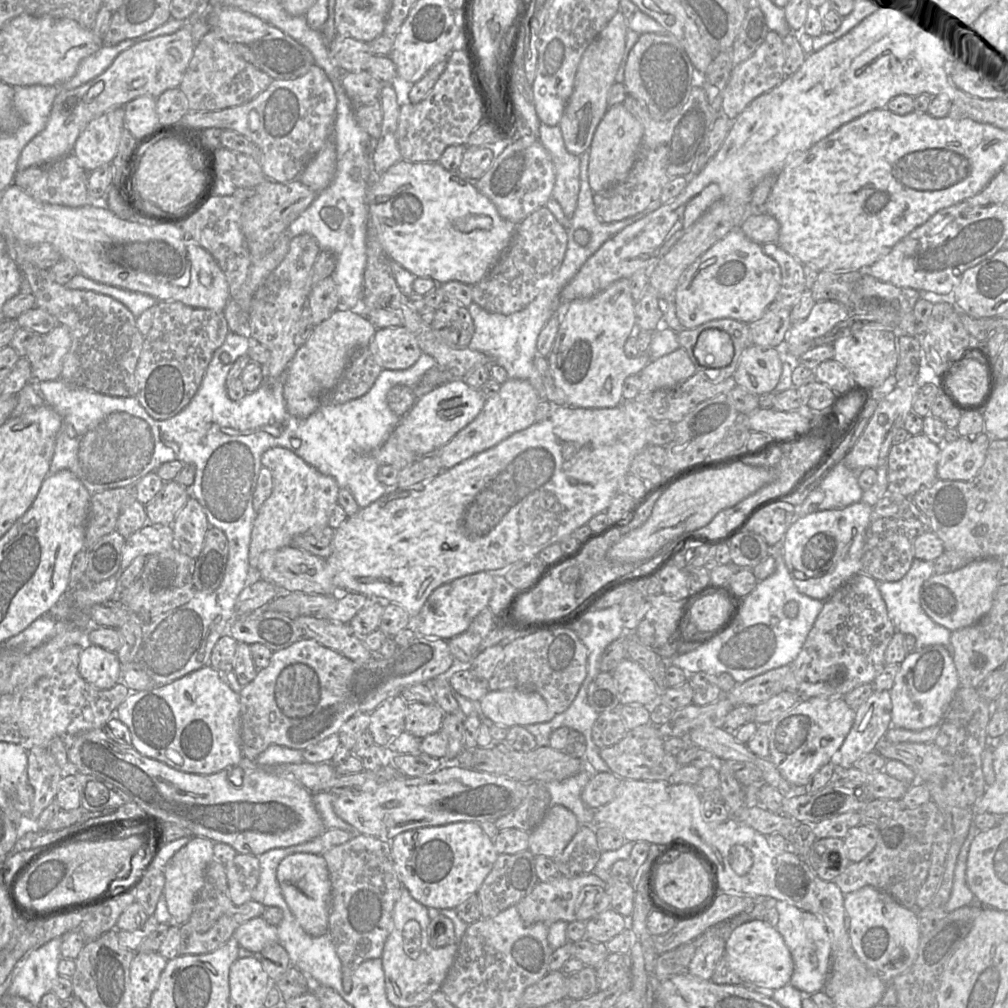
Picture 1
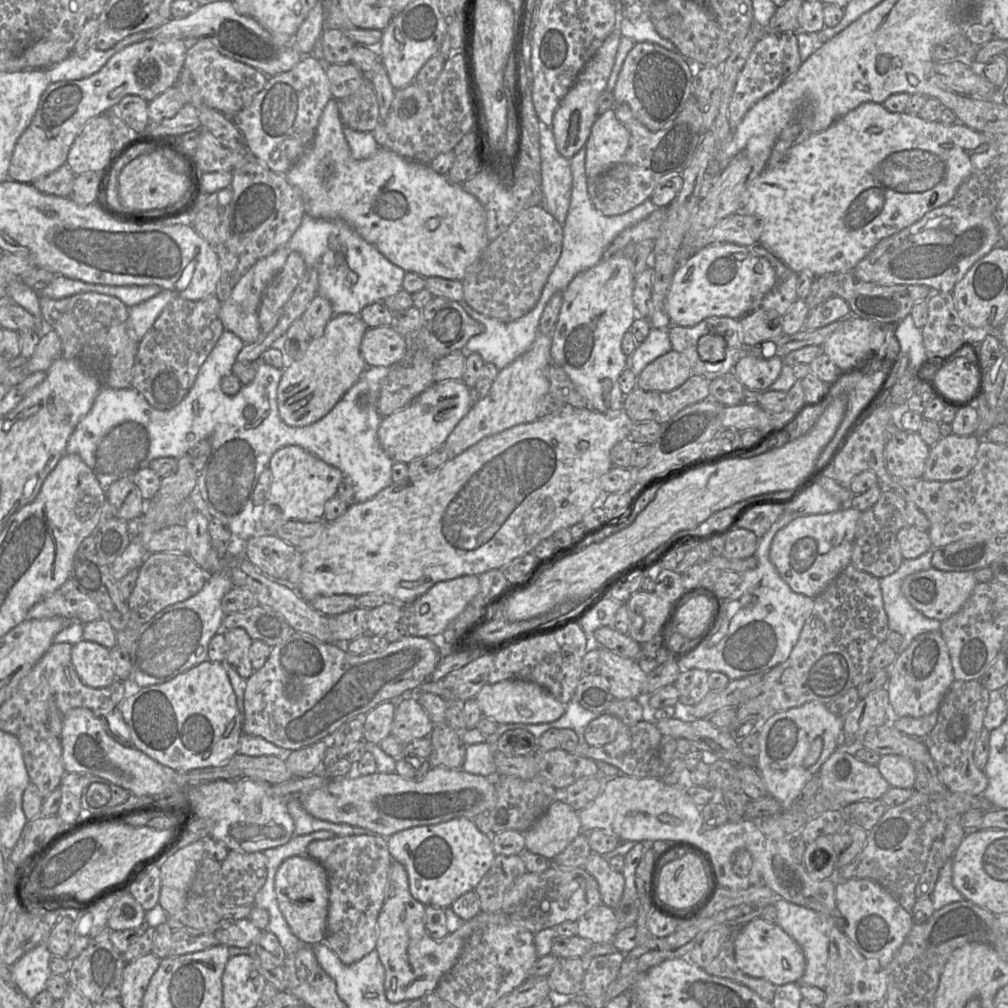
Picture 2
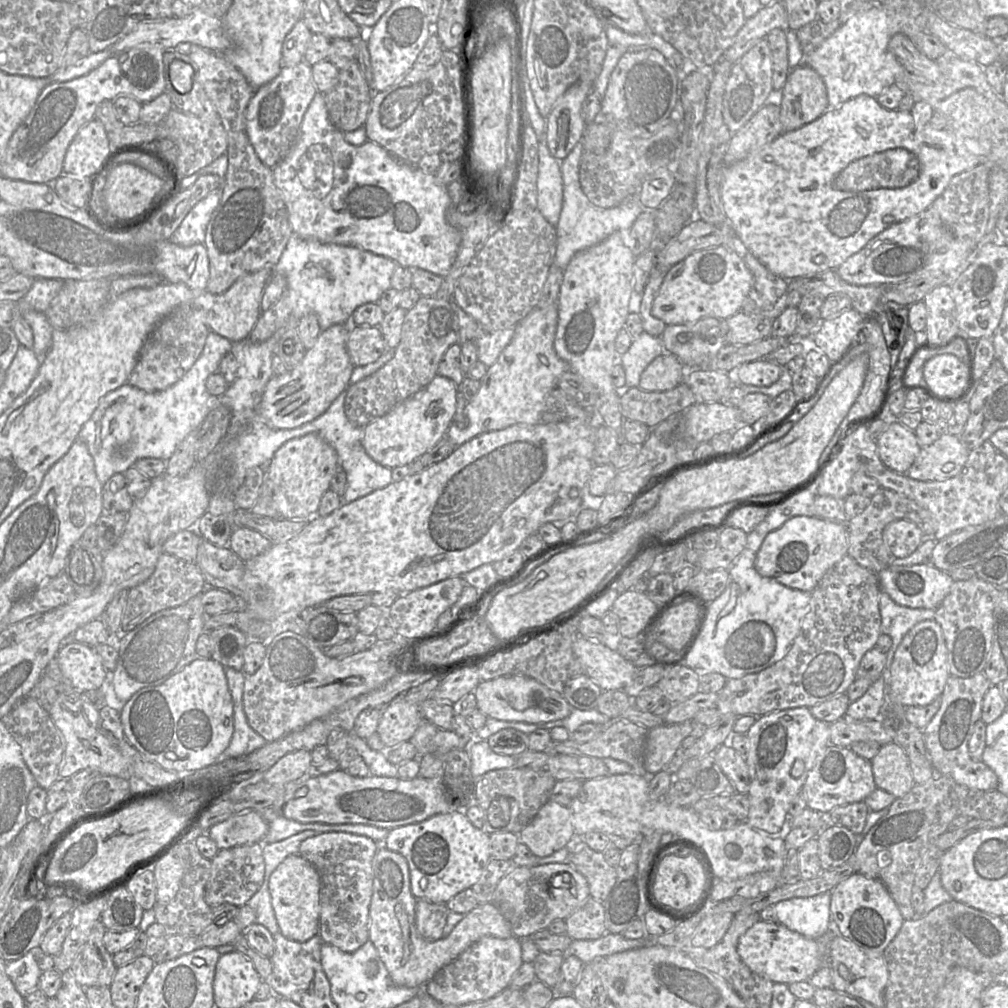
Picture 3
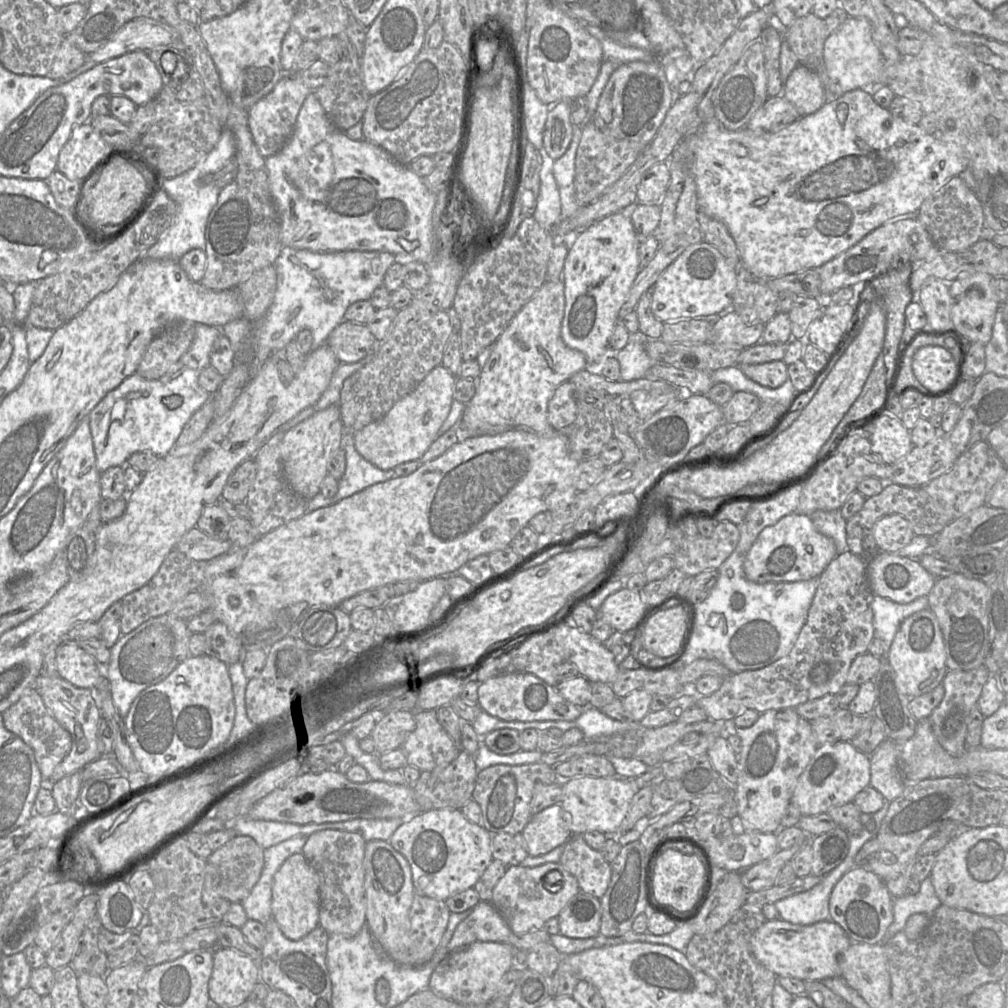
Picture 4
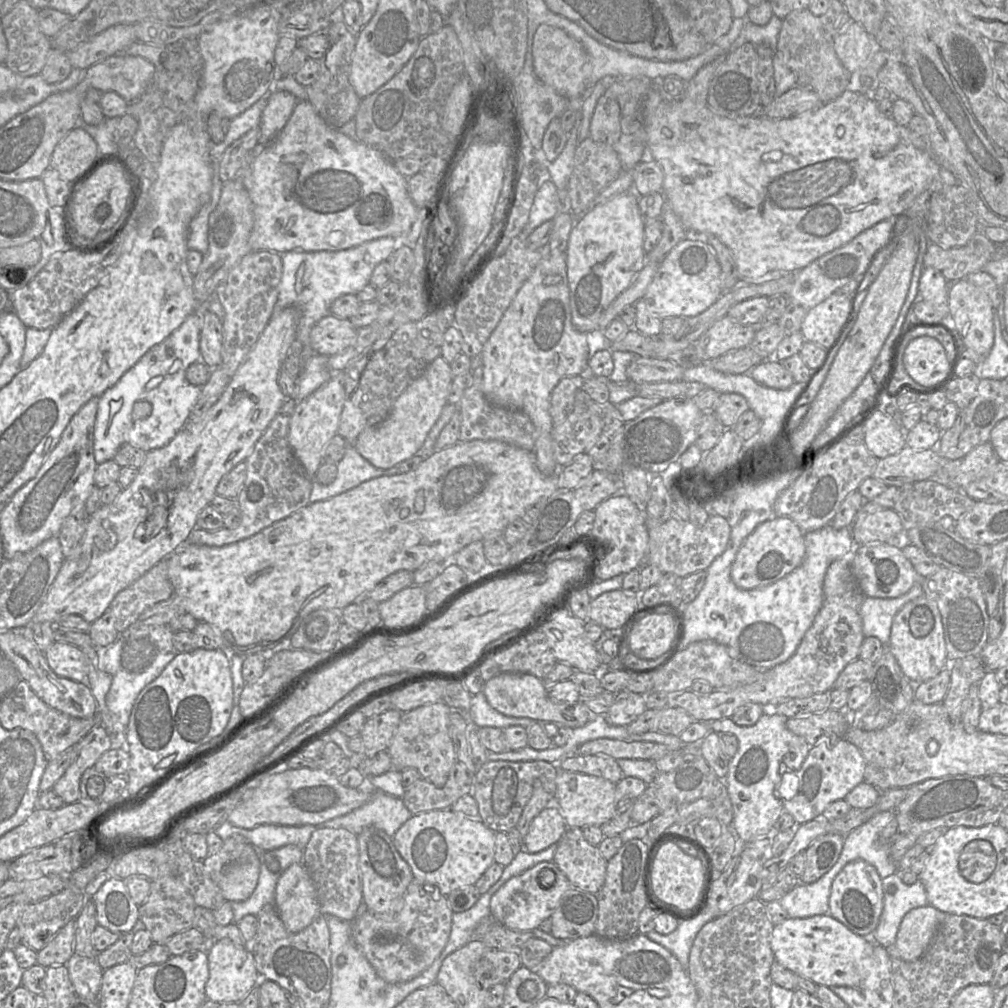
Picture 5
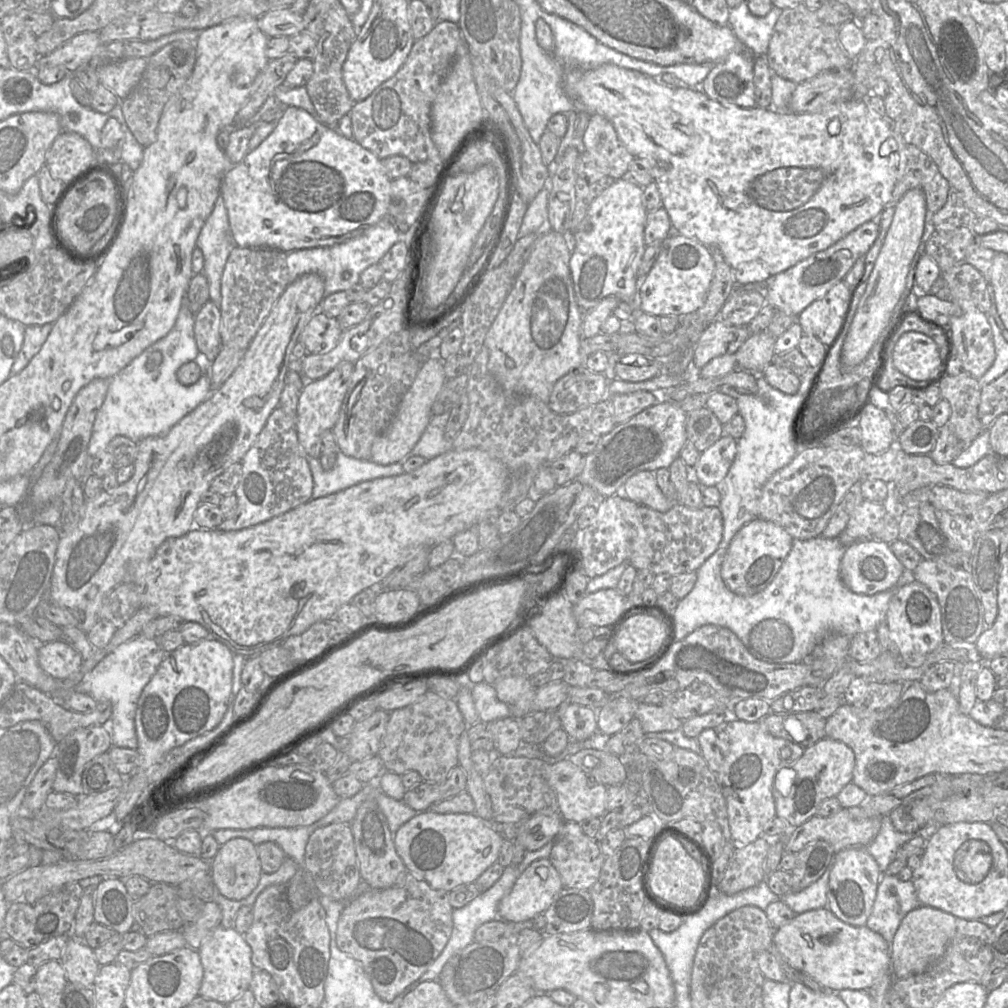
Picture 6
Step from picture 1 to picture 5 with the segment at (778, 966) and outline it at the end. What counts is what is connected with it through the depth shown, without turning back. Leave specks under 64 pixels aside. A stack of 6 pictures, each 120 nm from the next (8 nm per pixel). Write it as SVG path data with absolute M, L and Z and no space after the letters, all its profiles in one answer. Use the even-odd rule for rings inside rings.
M830 914L808 918L787 918L774 926L771 938L771 949L776 962L796 975L809 979L817 985L827 987L860 988L862 978L858 965L864 957L870 956L873 944L875 943L870 937L854 933Z

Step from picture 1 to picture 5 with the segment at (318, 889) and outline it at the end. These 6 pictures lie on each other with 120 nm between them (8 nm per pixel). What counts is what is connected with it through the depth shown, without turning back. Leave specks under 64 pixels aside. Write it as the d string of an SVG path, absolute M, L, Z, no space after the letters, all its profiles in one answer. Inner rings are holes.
M302 863L290 865L280 876L274 906L290 933L308 927L320 913L316 886Z

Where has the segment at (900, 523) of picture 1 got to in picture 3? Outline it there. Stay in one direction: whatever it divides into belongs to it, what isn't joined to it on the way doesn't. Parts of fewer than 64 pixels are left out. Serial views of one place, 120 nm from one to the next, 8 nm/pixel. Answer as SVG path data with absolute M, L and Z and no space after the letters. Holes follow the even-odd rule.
M880 487L880 489L871 497L869 505L861 513L852 519L849 519L847 523L847 554L860 566L875 574L878 574L886 567L889 567L895 557L883 540L883 530L889 523L899 519L909 520L916 524L922 531L924 537L933 536L937 529L937 522L929 511L892 490Z

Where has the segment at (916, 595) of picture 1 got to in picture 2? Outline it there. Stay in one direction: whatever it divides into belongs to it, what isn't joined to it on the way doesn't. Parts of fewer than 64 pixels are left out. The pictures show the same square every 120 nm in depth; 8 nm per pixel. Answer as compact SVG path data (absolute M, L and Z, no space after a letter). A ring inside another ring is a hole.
M932 547L930 550L917 558L903 559L900 567L894 573L880 579L884 609L888 618L888 628L890 631L895 631L901 634L903 637L902 644L897 650L895 650L897 652L897 656L907 649L914 638L919 634L930 631L940 631L941 621L928 618L918 611L909 603L901 590L902 582L908 575L927 570L932 567L934 550L935 548Z

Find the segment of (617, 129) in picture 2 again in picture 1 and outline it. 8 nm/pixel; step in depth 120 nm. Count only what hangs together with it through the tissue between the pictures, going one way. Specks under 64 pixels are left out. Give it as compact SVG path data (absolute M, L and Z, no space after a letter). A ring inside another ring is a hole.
M623 104L608 108L595 130L589 148L588 181L594 193L606 190L628 176L636 160L643 133L642 124Z

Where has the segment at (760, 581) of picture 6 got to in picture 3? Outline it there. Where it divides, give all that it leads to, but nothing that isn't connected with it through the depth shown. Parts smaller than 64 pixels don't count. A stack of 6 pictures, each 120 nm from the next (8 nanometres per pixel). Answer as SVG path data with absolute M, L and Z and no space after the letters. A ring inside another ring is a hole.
M795 516L766 535L754 566L764 577L773 578L787 587L812 592L824 574L847 555L847 550L846 524L817 516Z

